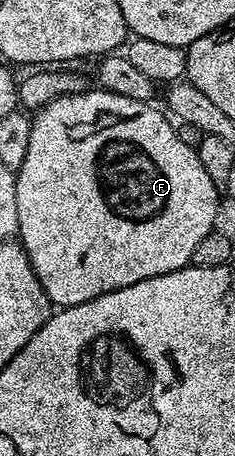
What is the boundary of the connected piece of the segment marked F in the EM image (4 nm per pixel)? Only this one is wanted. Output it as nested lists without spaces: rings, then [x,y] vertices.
[[[90,87],[84,93],[64,95],[33,114],[32,135],[28,138],[28,155],[24,155],[24,163],[16,170],[16,211],[20,214],[18,237],[51,306],[65,307],[88,303],[120,287],[128,287],[132,283],[152,279],[156,275],[168,275],[177,269],[187,268],[192,259],[192,251],[196,251],[200,239],[215,232],[214,220],[218,217],[219,186],[214,185],[211,176],[204,171],[197,148],[193,144],[189,145],[184,138],[178,137],[177,131],[170,126],[171,118],[162,109],[163,114],[153,107],[153,104],[144,101],[125,98],[124,95],[110,93],[99,87]]]

